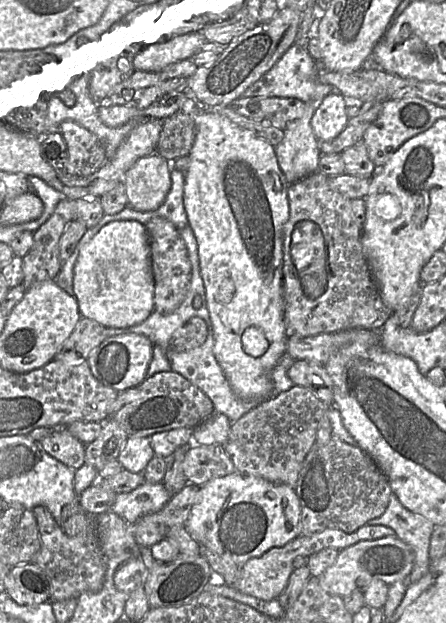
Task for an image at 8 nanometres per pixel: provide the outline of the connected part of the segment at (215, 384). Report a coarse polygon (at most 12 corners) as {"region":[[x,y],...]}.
{"region":[[179,233],[191,265],[184,300],[107,337],[134,333],[166,350],[173,371],[235,422],[256,402],[234,392],[214,354],[197,240]]}

